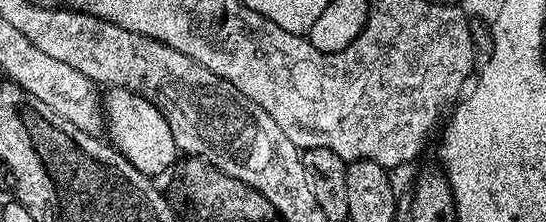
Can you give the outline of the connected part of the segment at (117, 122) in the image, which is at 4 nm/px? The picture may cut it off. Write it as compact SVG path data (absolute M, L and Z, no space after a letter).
M111 88L106 92L108 94L104 93L101 98L101 110L105 115L105 134L111 145L121 151L137 172L148 176L165 173L175 162L177 147L163 113L149 99L132 90Z

